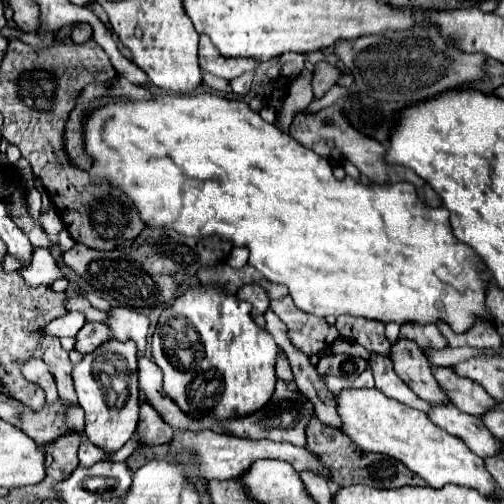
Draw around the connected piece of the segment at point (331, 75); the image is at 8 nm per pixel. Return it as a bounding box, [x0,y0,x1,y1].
[313,62,342,99]

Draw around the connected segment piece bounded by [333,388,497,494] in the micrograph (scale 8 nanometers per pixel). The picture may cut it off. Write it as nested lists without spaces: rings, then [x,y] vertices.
[[[345,388],[333,394],[337,404],[337,414],[341,418],[341,432],[363,452],[379,452],[401,460],[411,472],[421,476],[433,488],[443,488],[445,484],[461,484],[475,488],[485,494],[497,494],[497,484],[485,470],[483,458],[475,456],[463,440],[437,428],[427,414],[409,408],[397,400],[383,396],[379,390],[355,390]]]

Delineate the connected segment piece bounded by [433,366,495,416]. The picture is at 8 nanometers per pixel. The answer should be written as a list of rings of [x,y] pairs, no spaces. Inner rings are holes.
[[[435,366],[433,376],[439,382],[441,390],[447,394],[449,402],[467,414],[481,416],[481,412],[487,412],[487,408],[495,406],[495,398],[489,396],[483,386],[457,376],[451,368]]]

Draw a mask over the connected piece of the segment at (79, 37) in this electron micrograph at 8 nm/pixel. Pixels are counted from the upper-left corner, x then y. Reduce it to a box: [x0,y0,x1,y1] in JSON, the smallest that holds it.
[71,24,93,42]

